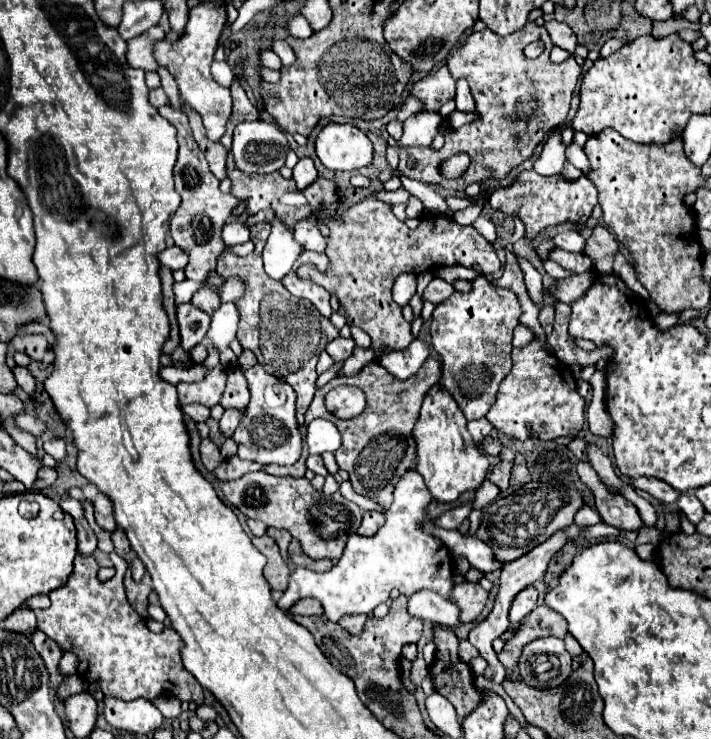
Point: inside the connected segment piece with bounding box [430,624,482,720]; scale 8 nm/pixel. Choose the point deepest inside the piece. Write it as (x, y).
(451, 677)

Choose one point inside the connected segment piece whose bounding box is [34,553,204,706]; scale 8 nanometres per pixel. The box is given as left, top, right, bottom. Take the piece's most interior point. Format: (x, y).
(115, 647)

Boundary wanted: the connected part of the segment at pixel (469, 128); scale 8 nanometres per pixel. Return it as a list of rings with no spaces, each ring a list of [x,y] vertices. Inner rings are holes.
[[[528,22],[520,32],[508,36],[498,36],[488,28],[484,28],[482,32],[472,32],[466,42],[448,58],[448,68],[456,80],[468,80],[472,98],[476,102],[478,118],[446,134],[446,142],[440,150],[420,146],[402,147],[399,152],[398,170],[408,178],[438,186],[440,162],[460,150],[466,150],[472,156],[472,164],[458,182],[450,184],[450,188],[456,186],[456,190],[464,190],[474,182],[482,184],[488,180],[506,178],[506,174],[510,174],[510,170],[528,160],[534,148],[544,140],[544,136],[568,116],[570,100],[574,96],[574,88],[578,84],[582,68],[572,56],[560,64],[554,64],[550,60],[552,46],[554,44],[546,28],[536,26],[534,22]],[[534,40],[542,40],[546,50],[536,60],[528,60],[522,54],[522,48]],[[408,154],[418,158],[418,168],[408,170]]]

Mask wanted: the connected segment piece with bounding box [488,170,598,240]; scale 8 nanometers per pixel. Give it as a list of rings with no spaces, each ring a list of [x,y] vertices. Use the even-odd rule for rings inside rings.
[[[534,170],[524,171],[510,186],[496,188],[490,196],[490,206],[506,216],[518,216],[524,222],[526,238],[534,240],[544,228],[565,223],[586,223],[594,206],[598,204],[598,192],[592,180],[578,178],[568,182],[562,175],[540,176]]]

